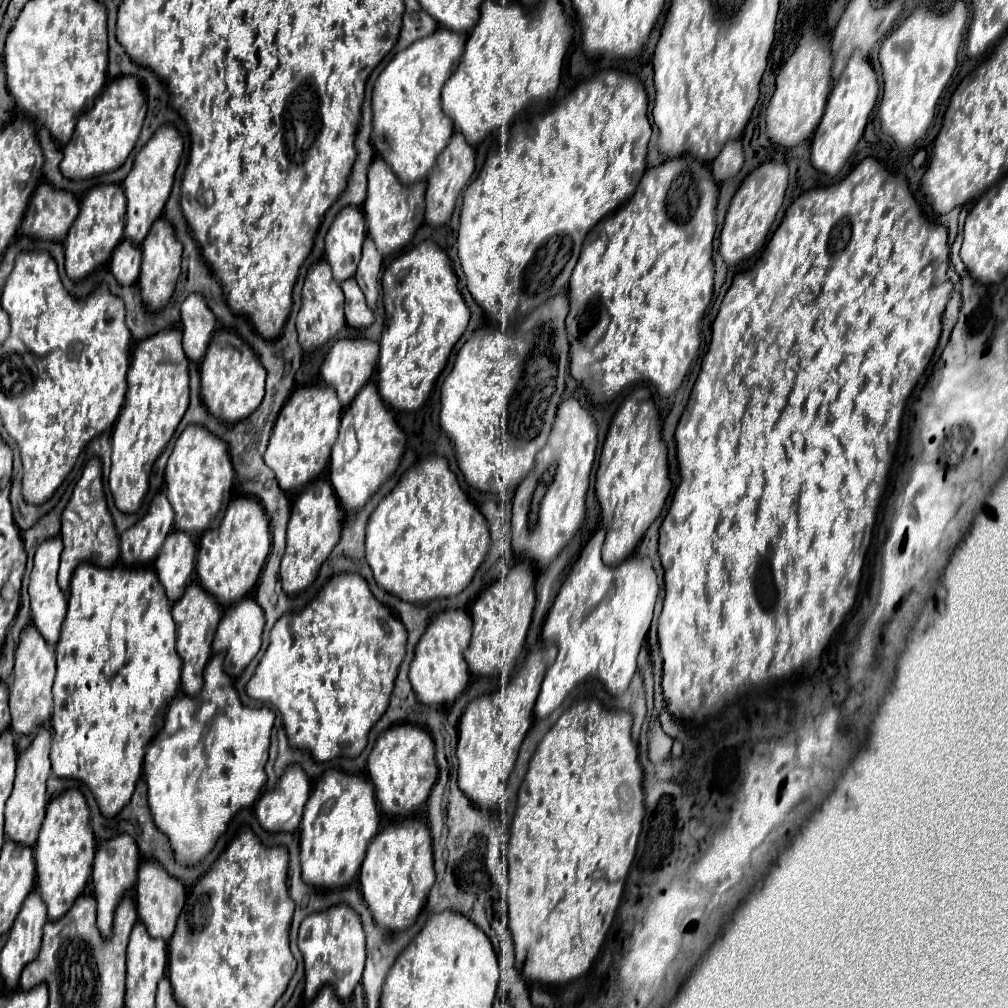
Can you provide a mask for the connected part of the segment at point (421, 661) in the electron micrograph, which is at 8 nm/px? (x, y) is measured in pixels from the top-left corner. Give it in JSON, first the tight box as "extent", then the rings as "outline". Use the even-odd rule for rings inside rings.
{"extent":[410,610,472,704],"outline":[[[446,610],[432,618],[422,634],[414,660],[410,664],[410,682],[422,704],[450,704],[454,702],[469,683],[471,674],[464,660],[464,650],[470,644],[472,618],[464,610]]]}

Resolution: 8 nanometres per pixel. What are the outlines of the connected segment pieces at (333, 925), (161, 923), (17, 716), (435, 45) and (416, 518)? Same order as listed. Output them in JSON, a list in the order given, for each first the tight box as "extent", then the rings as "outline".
[{"extent":[298,904,366,1000],"outline":[[[340,904],[340,906],[332,906],[326,912],[310,914],[300,924],[298,948],[304,956],[304,970],[306,970],[304,994],[308,1000],[312,1000],[316,992],[326,984],[332,984],[336,994],[342,1000],[350,998],[350,994],[354,992],[354,986],[362,978],[364,960],[366,960],[366,934],[364,934],[358,912]]]},{"extent":[134,860,186,940],"outline":[[[142,860],[140,868],[138,868],[138,880],[136,880],[134,894],[136,894],[138,920],[146,924],[148,934],[154,938],[170,940],[170,936],[174,934],[178,914],[186,900],[184,884],[178,878],[168,876],[168,872],[164,872],[164,868],[160,868],[160,864],[156,864],[156,860]]]},{"extent":[10,624,56,734],"outline":[[[28,624],[20,634],[20,642],[16,648],[16,664],[14,664],[14,684],[10,686],[10,714],[14,732],[30,734],[38,724],[50,720],[54,674],[56,674],[56,656],[52,646],[40,636],[34,624]]]},{"extent":[372,28,466,184],"outline":[[[438,28],[432,36],[416,40],[408,48],[400,50],[376,80],[372,96],[372,146],[402,184],[424,180],[432,172],[438,154],[446,148],[450,136],[454,134],[452,120],[448,120],[442,112],[440,90],[448,76],[456,70],[464,44],[466,34]]]},{"extent":[366,456,490,602],"outline":[[[444,456],[418,460],[386,494],[366,524],[366,560],[376,584],[406,602],[460,594],[484,560],[490,528],[468,500]]]}]

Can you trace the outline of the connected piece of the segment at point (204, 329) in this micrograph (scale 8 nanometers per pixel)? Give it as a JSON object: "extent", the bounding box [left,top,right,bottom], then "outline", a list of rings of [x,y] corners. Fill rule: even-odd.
{"extent":[180,294,216,362],"outline":[[[190,294],[180,308],[182,316],[182,344],[192,362],[200,362],[210,344],[210,336],[216,326],[216,316],[208,308],[204,296]]]}

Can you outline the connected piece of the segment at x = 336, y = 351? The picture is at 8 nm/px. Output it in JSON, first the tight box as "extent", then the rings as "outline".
{"extent":[320,338,378,408],"outline":[[[340,338],[328,350],[328,354],[320,366],[320,376],[326,384],[336,388],[336,394],[338,394],[342,406],[348,408],[348,404],[356,396],[356,392],[370,380],[376,360],[378,360],[378,342],[368,340],[368,338]]]}

